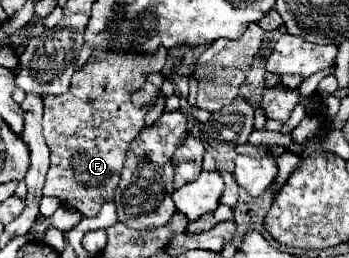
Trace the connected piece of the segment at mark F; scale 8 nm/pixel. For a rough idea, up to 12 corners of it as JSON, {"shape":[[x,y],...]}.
{"shape":[[100,46],[44,98],[44,196],[84,216],[114,200],[156,106],[130,94],[154,54]]}

